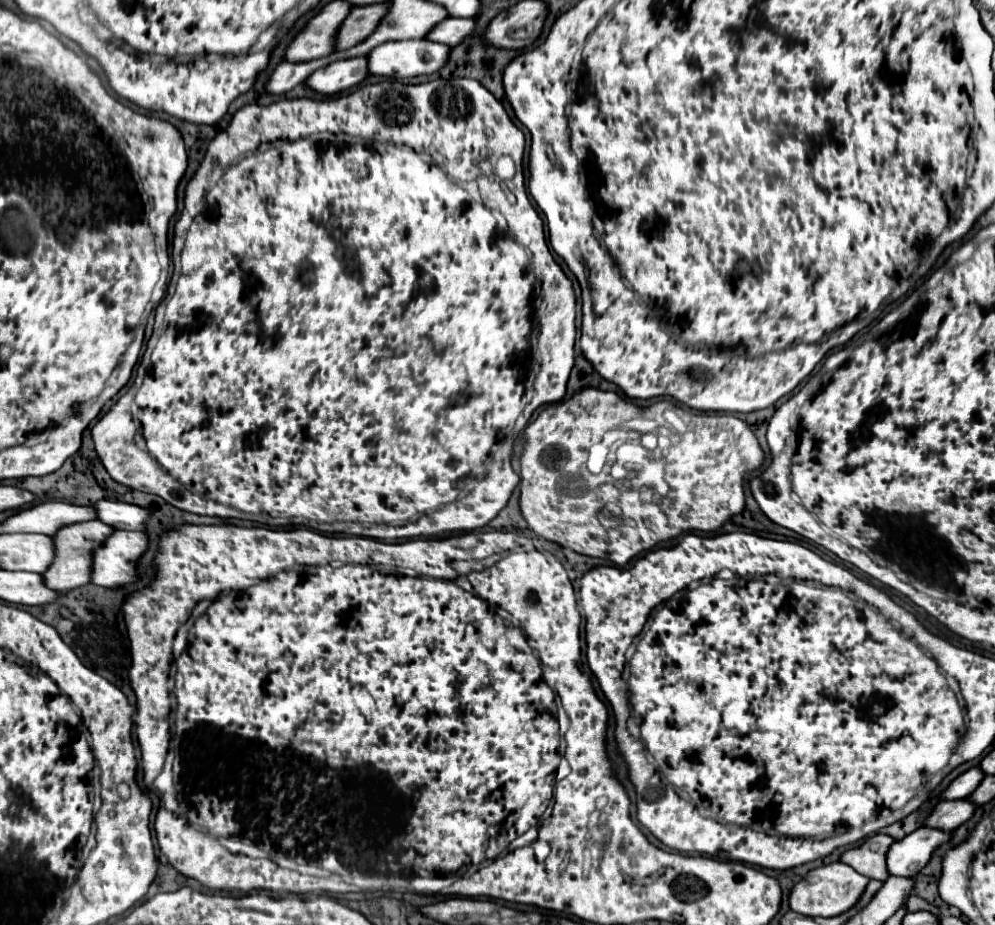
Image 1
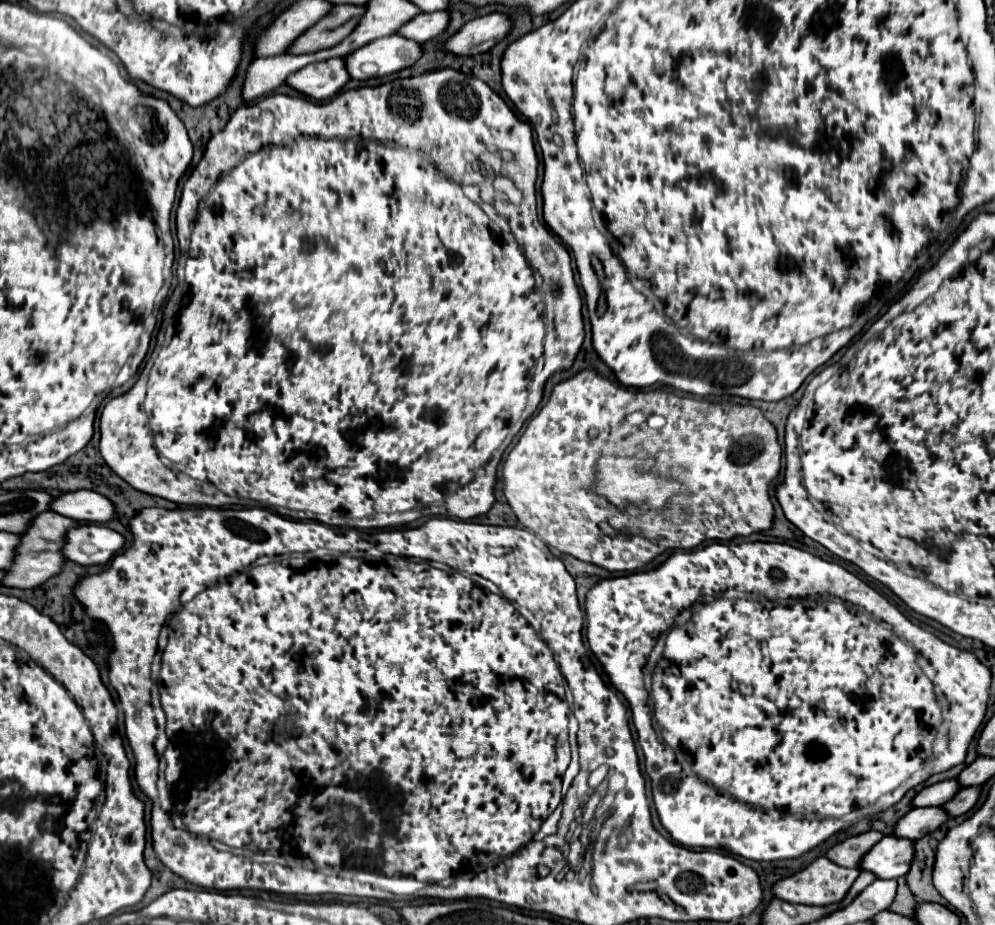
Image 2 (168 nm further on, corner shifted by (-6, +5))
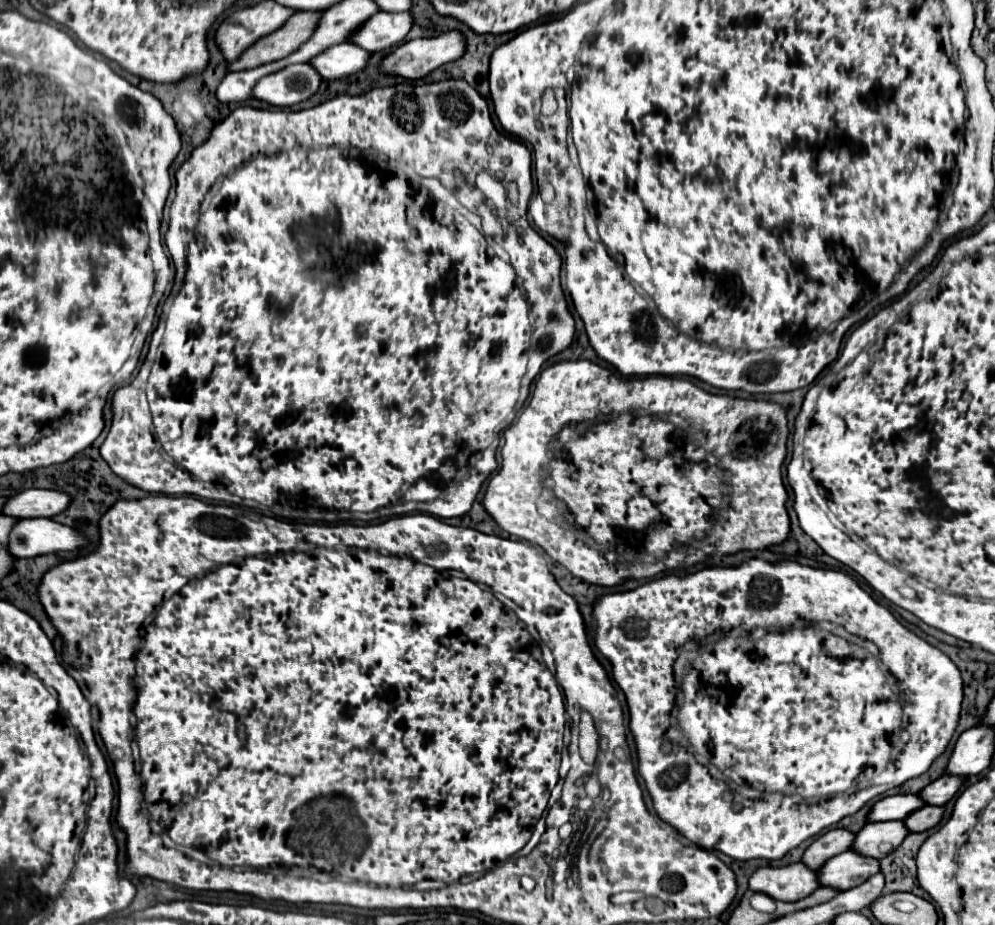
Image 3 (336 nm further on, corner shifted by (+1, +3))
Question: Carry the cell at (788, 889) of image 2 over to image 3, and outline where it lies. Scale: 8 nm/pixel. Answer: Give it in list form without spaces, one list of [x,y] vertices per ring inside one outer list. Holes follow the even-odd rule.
[[[789,864],[783,868],[757,868],[749,878],[749,890],[763,892],[773,900],[795,902],[817,890],[817,872],[805,864]]]

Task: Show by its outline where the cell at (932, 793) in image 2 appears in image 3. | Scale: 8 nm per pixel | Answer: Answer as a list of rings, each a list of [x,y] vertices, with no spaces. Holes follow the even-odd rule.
[[[897,794],[887,796],[873,804],[871,812],[867,814],[867,822],[889,822],[889,820],[905,820],[909,814],[925,806],[917,794]]]

